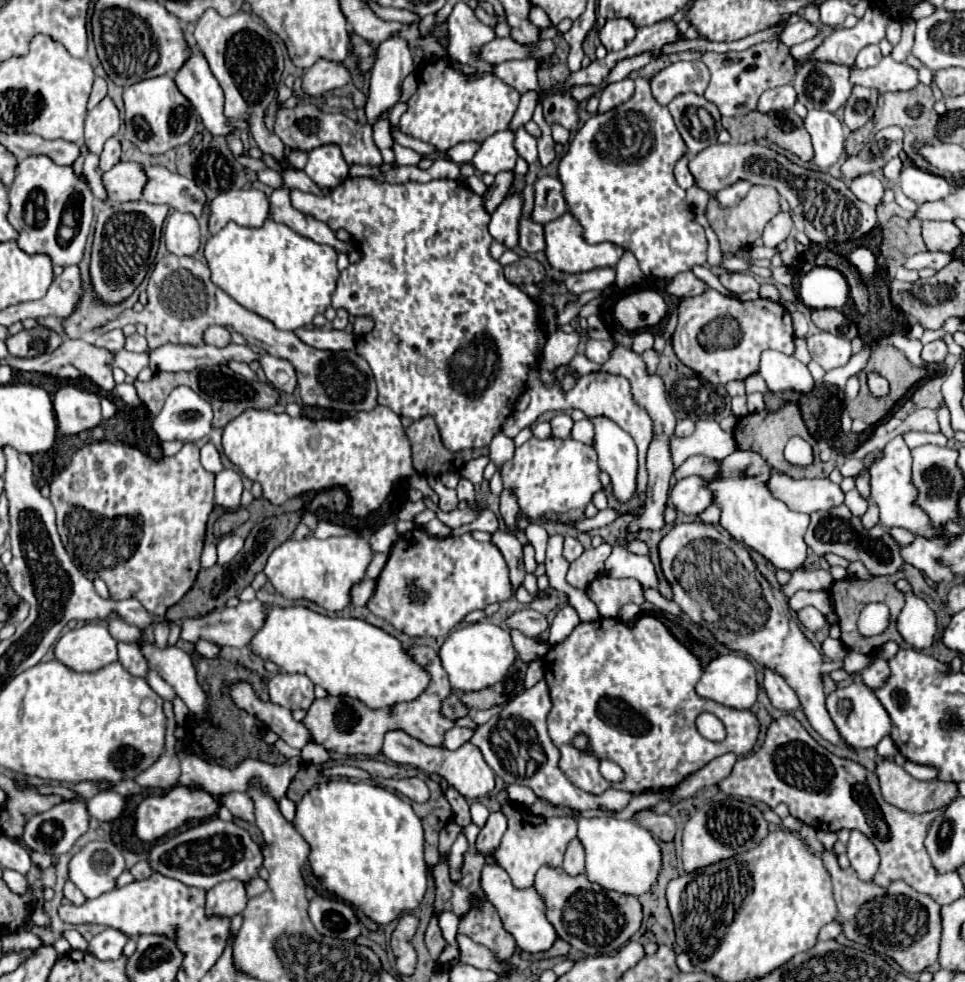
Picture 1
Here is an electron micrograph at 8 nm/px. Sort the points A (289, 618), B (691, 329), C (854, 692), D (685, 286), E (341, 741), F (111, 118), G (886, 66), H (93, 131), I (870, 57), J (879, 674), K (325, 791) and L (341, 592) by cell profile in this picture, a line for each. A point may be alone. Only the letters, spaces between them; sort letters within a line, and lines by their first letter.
A
B
C
D
E
F H
G
I
J
K
L

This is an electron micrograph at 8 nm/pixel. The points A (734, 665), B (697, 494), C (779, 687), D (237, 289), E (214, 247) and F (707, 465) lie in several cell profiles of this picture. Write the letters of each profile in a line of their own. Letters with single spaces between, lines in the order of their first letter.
A
B
C
D E
F

